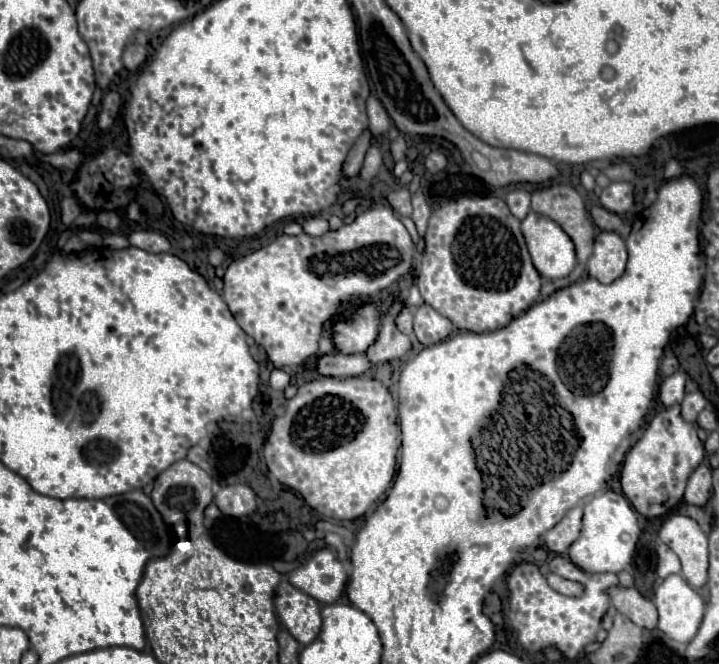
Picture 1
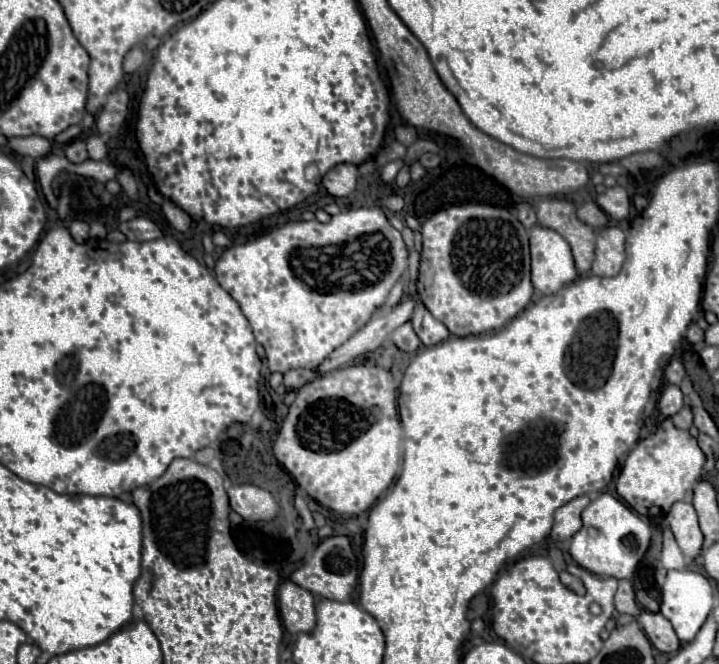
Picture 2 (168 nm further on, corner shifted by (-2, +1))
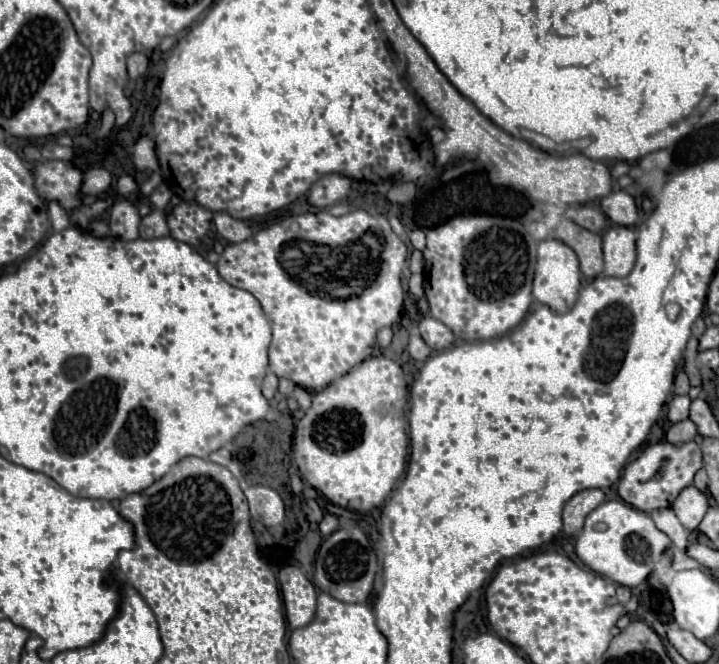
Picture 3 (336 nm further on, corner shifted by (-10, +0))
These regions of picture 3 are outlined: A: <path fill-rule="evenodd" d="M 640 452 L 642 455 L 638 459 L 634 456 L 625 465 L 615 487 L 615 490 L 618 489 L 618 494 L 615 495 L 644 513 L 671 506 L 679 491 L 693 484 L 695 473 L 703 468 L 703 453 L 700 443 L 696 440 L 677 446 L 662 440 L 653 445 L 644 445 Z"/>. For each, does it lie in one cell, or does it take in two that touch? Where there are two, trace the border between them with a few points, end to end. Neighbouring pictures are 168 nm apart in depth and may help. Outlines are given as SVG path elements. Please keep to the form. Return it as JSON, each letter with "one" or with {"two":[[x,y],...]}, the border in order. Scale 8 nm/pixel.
{"A":"one"}

